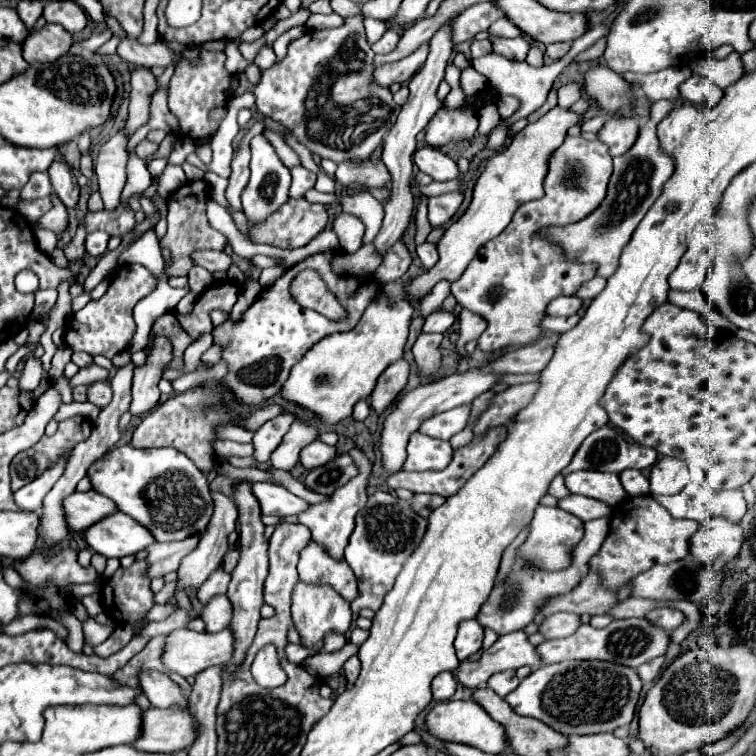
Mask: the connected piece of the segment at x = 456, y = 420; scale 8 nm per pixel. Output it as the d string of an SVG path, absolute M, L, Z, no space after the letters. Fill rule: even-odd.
M462 405L426 419L420 427L420 433L448 441L452 435L456 435L466 427L468 417L470 417L470 405Z

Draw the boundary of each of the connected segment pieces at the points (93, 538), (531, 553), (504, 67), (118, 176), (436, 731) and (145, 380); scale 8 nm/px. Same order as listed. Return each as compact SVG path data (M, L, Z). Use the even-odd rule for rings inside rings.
M114 511L84 529L84 539L96 553L118 559L134 555L154 543L154 537L148 529L120 511Z
M538 505L534 519L530 523L530 535L526 539L526 543L520 547L520 557L524 557L526 561L532 561L536 565L540 565L542 569L564 569L564 565L570 565L570 549L582 539L584 535L584 523L562 511L560 507L544 507Z
M490 53L490 55L486 55L486 57L480 57L480 59L474 59L474 63L472 63L472 67L478 71L478 73L482 73L490 83L492 83L492 87L498 87L498 91L502 93L502 95L512 95L512 97L516 97L518 101L520 101L520 107L511 117L502 120L501 124L497 126L488 136L488 140L485 145L485 150L497 149L500 147L505 139L507 138L507 130L510 128L510 125L515 123L516 121L526 118L530 113L536 111L538 107L538 99L546 99L546 95L548 95L548 91L550 91L550 87L552 87L552 83L554 83L554 79L560 75L560 71L566 67L564 65L564 59L566 57L562 57L562 59L558 59L558 61L554 61L552 65L544 65L544 67L530 67L526 61L510 61L510 59L504 59L504 57L500 57L500 55L496 55L496 53Z
M126 129L118 131L112 139L108 139L96 159L96 177L100 183L100 195L104 201L104 209L116 209L120 205L120 193L126 185L126 163L128 163L128 135Z
M450 699L444 703L436 703L434 709L426 717L426 725L430 733L442 741L456 741L456 743L472 745L472 747L478 747L482 751L496 753L496 755L510 751L506 729L498 721L494 721L476 701L452 701Z
M158 337L154 341L152 353L146 359L146 365L134 369L132 403L130 403L130 413L132 415L142 415L158 403L158 399L160 399L158 381L160 381L164 363L168 363L170 359L172 359L170 341L164 339L164 337Z

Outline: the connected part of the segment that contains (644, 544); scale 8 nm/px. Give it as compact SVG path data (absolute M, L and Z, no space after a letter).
M648 495L626 497L618 507L614 507L610 517L610 533L602 543L602 549L590 559L590 569L598 571L604 577L604 585L610 591L616 591L618 585L650 569L654 563L670 563L684 559L690 553L688 539L692 537L692 533L696 533L698 527L700 523L696 521L672 517Z

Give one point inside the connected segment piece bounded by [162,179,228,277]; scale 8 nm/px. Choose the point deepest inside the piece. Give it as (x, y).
(188, 229)

